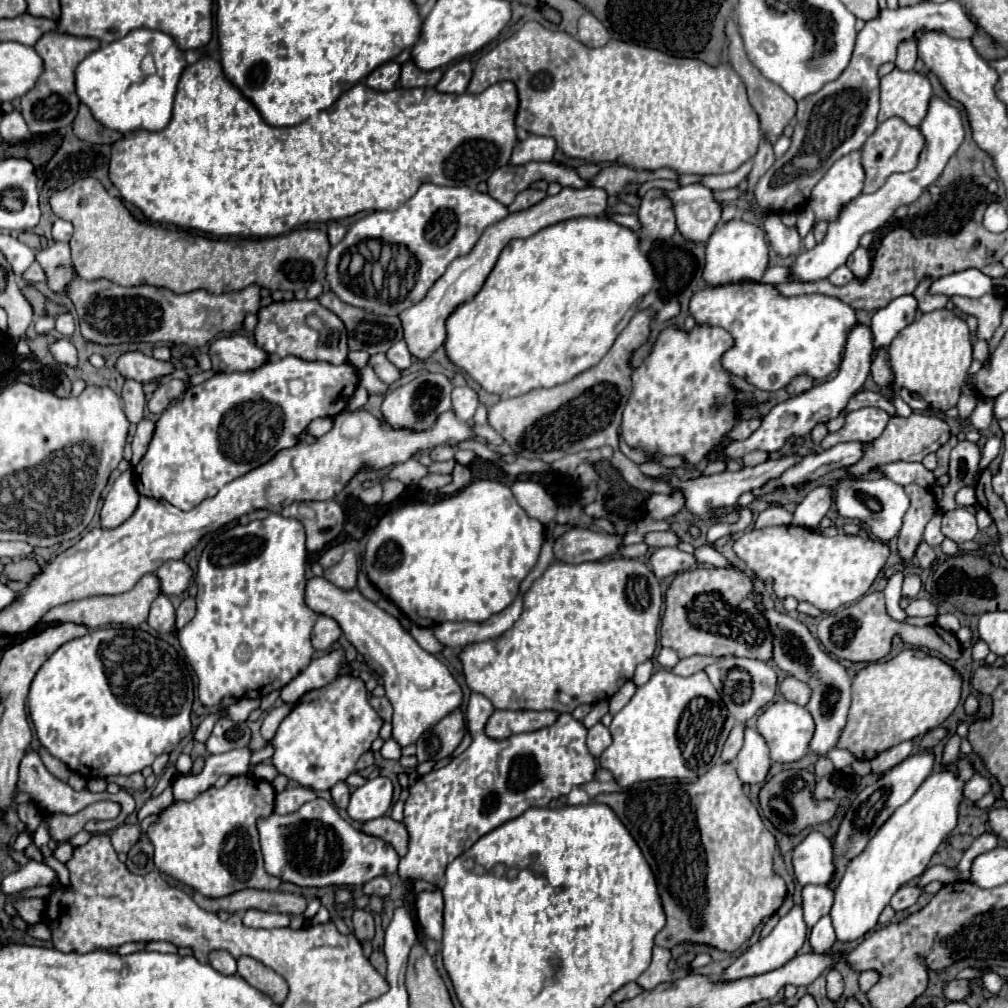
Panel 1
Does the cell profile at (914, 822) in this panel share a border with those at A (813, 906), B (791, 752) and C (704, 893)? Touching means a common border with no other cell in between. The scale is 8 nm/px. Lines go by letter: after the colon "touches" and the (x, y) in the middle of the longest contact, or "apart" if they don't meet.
A: touches (832, 902)
B: apart
C: apart

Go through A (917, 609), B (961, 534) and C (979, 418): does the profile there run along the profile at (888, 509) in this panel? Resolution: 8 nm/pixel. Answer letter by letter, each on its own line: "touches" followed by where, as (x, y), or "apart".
A: apart
B: apart
C: apart

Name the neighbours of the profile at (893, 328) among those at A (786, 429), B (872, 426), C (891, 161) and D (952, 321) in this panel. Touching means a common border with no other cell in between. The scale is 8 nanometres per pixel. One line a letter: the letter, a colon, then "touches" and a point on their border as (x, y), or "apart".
A: touches (872, 345)
B: apart
C: apart
D: touches (899, 332)

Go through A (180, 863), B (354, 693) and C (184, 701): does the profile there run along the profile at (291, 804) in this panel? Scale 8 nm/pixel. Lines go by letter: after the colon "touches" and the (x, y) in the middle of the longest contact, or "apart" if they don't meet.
A: touches (274, 803)
B: touches (305, 786)
C: apart

